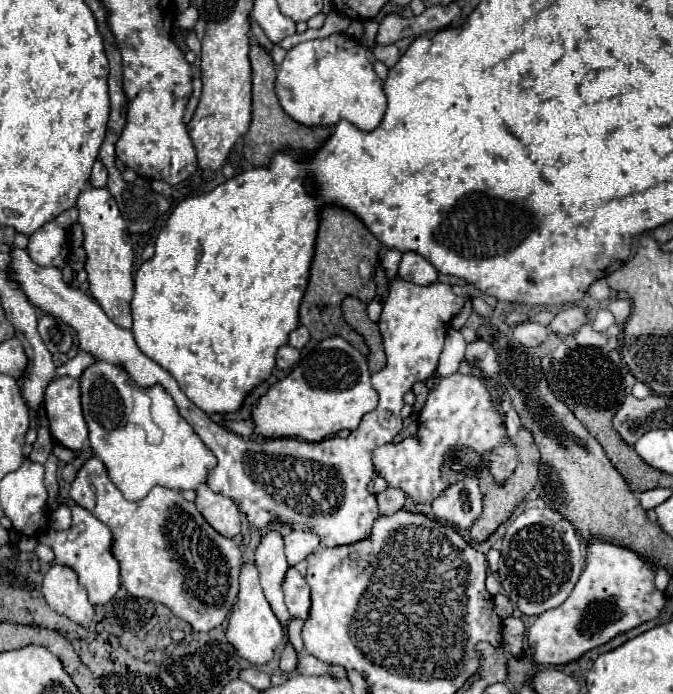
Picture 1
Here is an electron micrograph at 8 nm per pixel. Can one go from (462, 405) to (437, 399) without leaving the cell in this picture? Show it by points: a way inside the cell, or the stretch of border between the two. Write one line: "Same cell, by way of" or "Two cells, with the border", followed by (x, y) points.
Same cell, by way of (450, 402)

